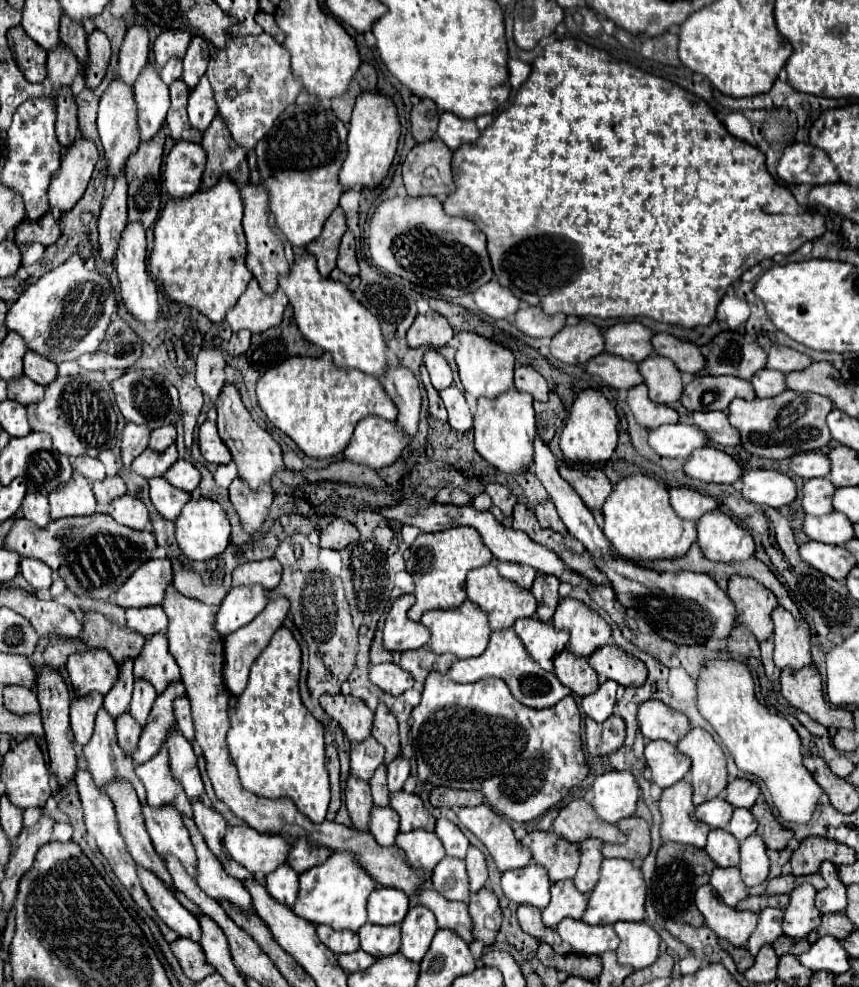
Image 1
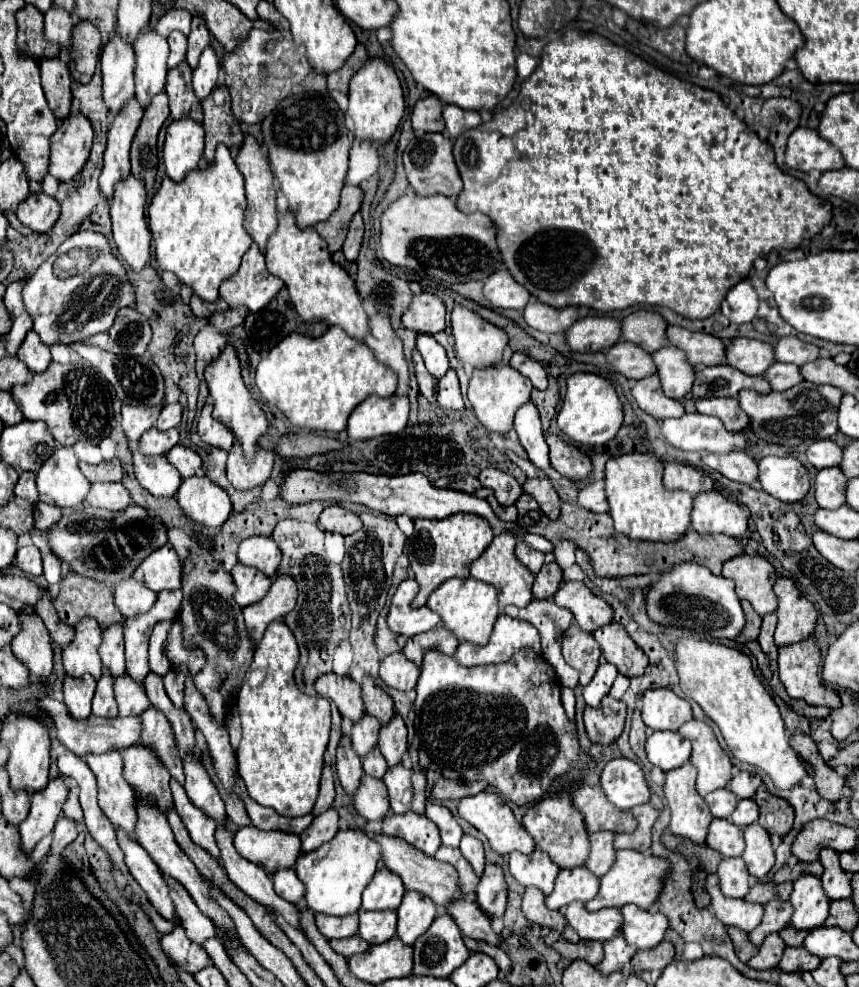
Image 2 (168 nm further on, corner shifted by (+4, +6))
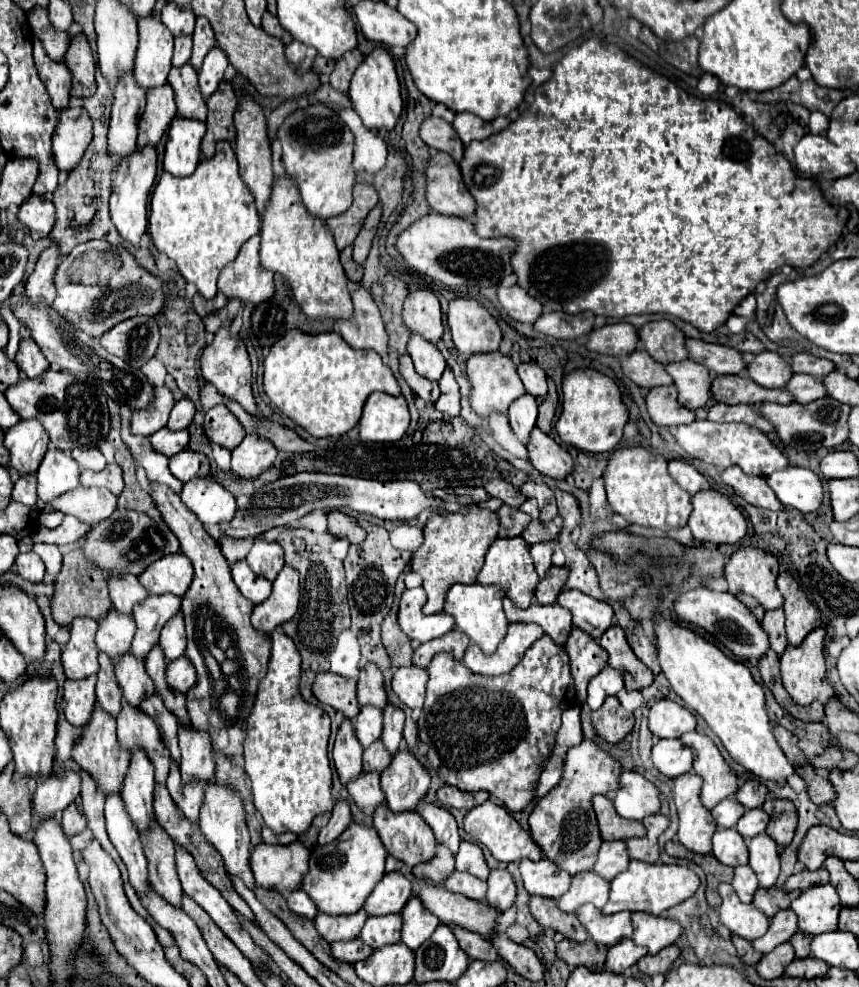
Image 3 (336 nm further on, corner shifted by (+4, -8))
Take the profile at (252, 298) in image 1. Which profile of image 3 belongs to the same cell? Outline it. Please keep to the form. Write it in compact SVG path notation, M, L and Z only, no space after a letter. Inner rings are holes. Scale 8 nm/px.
M260 236L248 238L244 248L240 248L240 254L236 256L236 260L232 260L220 272L220 278L218 278L218 290L220 292L224 292L228 298L236 296L236 298L240 298L244 302L252 302L252 304L260 304L260 302L272 298L272 294L274 294L274 274L260 266L258 250L260 250Z

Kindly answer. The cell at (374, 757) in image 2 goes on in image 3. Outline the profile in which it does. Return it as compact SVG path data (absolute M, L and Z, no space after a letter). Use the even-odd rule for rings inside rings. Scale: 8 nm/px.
M376 740L372 746L368 746L368 750L364 750L364 770L378 770L382 772L388 764L390 764L390 754L388 750L384 750L384 744L380 740Z

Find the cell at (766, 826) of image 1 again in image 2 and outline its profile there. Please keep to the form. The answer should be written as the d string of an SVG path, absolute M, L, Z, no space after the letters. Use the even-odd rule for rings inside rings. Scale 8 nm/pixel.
M758 790L754 796L758 808L760 808L760 818L758 824L764 826L770 834L786 836L792 830L792 820L794 820L794 810L790 808L788 802L768 794L766 790Z

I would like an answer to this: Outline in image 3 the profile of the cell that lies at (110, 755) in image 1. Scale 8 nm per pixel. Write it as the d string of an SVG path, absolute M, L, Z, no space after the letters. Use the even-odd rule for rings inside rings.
M100 654L100 672L98 672L98 684L96 684L96 696L98 704L112 716L118 716L122 708L122 694L120 684L114 676L114 664L108 660L106 654Z

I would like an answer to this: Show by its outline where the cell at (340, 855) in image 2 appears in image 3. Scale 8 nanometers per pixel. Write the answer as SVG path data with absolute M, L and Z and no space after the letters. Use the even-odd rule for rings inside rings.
M352 822L336 842L330 842L328 846L316 846L312 850L310 870L304 876L302 890L318 904L322 912L352 914L364 906L374 886L382 880L386 872L386 854L388 852L384 850L374 826Z

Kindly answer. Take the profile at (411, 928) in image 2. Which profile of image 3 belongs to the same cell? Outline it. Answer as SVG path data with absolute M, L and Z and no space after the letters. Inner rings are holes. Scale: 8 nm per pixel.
M412 896L404 910L402 910L402 918L404 918L404 926L402 926L402 942L410 948L410 950L416 950L422 942L426 942L432 932L436 930L436 926L440 924L440 920L428 912L422 902Z

